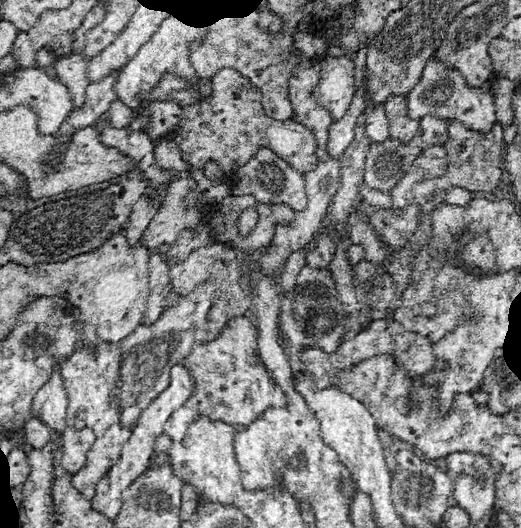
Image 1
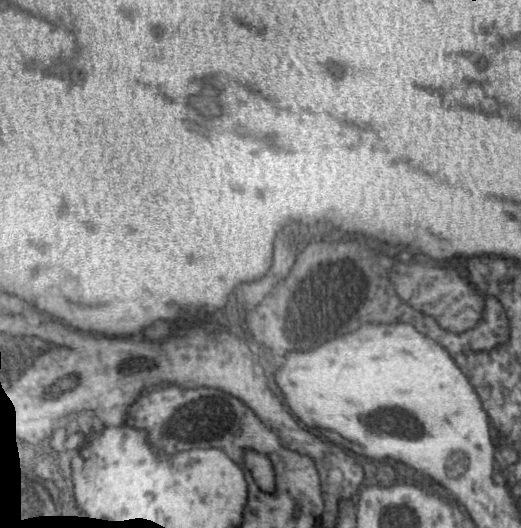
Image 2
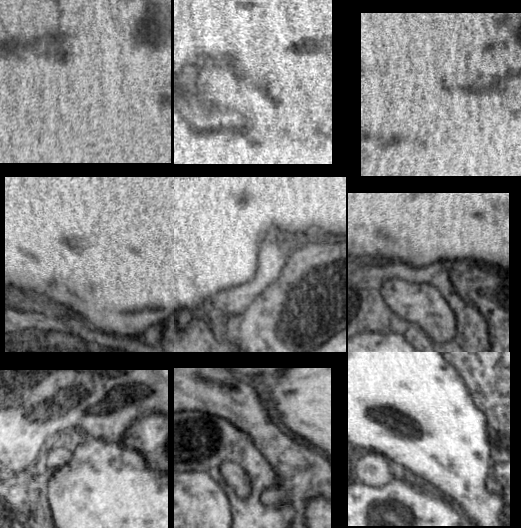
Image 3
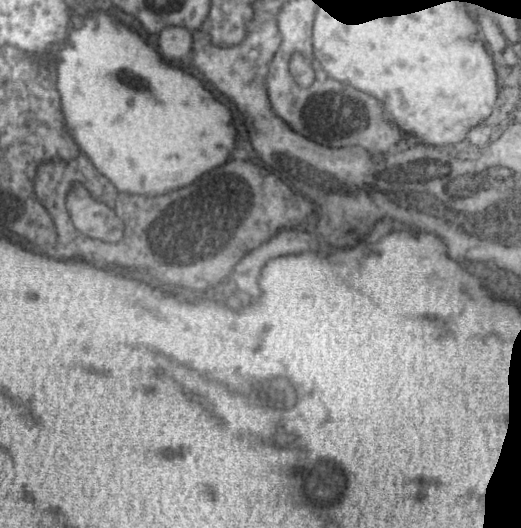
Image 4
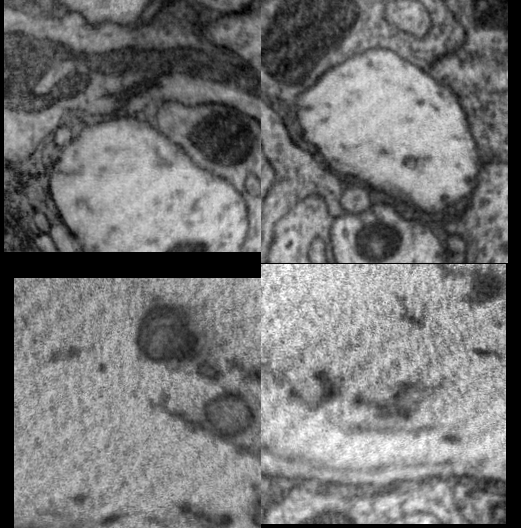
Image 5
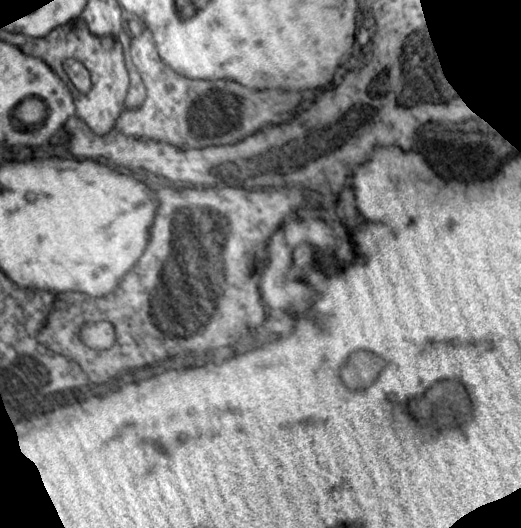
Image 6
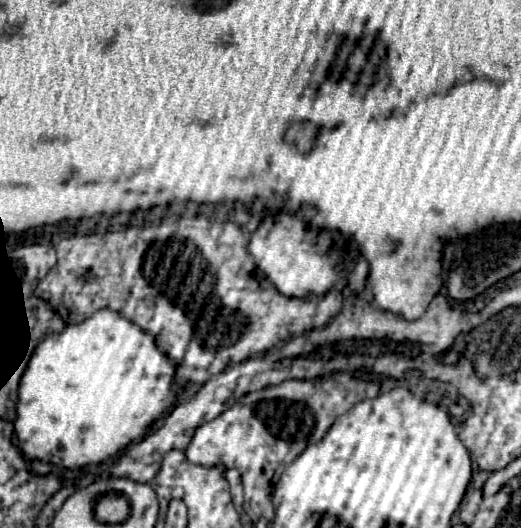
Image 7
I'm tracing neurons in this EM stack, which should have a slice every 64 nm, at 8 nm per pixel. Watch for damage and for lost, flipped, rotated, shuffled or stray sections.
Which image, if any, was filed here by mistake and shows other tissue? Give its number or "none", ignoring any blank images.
1

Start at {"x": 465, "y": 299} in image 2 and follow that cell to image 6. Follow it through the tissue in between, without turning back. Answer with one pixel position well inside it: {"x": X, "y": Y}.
{"x": 99, "y": 335}

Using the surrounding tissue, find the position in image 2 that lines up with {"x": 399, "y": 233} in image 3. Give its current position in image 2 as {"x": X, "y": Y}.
{"x": 420, "y": 218}

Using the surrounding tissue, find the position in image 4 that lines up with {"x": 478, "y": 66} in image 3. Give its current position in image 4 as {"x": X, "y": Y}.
{"x": 27, "y": 431}

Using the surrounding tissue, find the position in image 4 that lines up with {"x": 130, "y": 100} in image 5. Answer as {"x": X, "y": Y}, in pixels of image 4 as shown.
{"x": 409, "y": 164}

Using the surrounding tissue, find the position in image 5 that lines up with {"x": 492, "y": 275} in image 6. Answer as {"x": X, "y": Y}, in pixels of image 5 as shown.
{"x": 66, "y": 435}

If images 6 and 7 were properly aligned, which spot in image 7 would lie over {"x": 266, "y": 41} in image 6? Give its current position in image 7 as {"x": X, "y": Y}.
{"x": 373, "y": 458}

